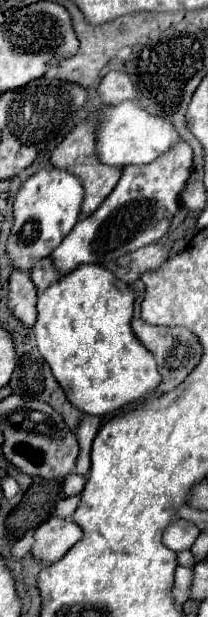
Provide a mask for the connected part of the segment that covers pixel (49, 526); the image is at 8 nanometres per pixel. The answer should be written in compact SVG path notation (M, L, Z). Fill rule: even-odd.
M51 516L35 532L35 544L31 548L33 556L43 562L57 562L65 552L83 538L83 530L71 518Z

